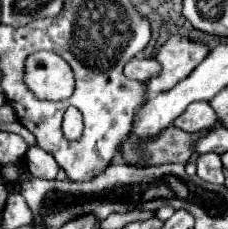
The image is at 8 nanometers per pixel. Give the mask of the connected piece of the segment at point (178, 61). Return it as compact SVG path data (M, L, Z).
M173 35L155 55L155 59L161 63L161 71L145 83L145 101L153 95L173 89L205 59L205 55L205 45L193 43L187 37Z

